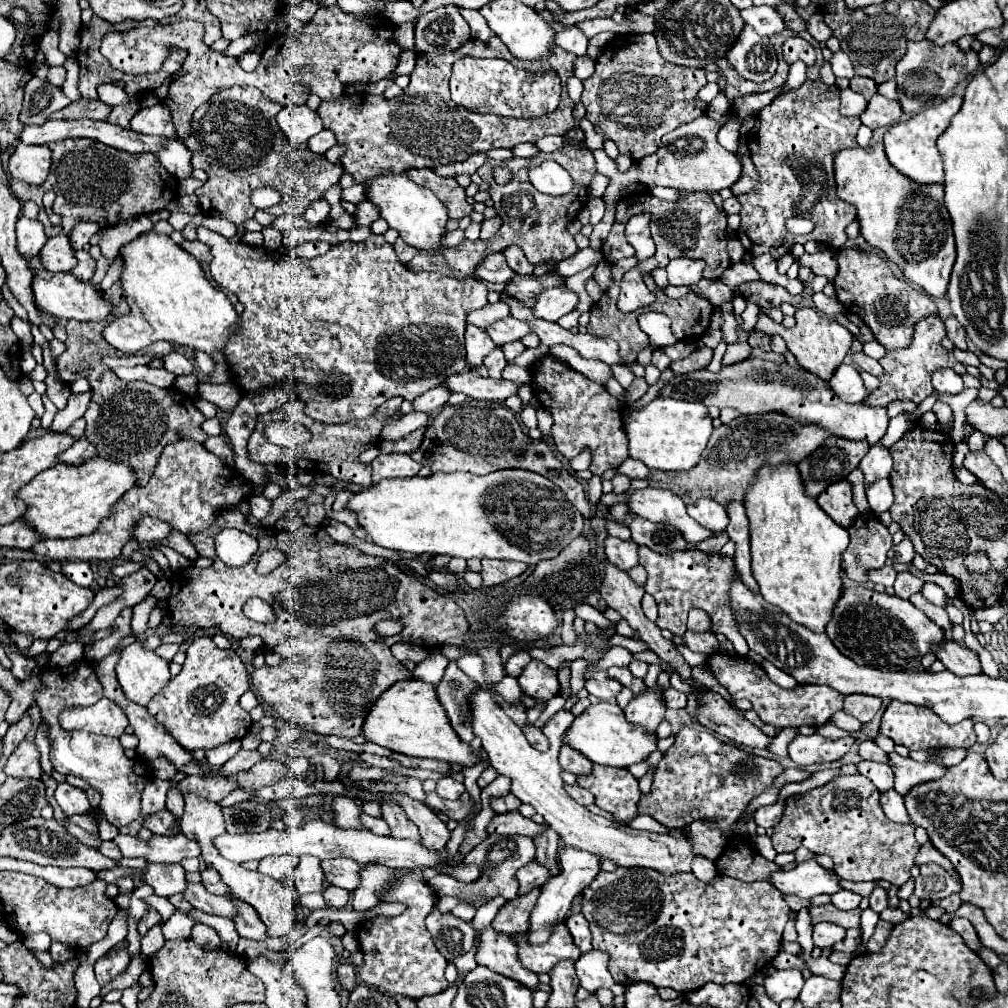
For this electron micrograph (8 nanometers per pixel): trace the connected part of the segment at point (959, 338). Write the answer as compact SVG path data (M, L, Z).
M951 315L951 317L945 319L945 327L947 327L947 335L949 335L949 339L955 343L955 347L965 351L965 349L967 349L967 341L965 341L965 331L963 331L963 327L959 325L959 321Z

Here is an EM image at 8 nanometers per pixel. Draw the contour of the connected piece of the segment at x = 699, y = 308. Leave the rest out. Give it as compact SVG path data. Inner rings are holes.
M687 293L681 299L669 299L667 295L655 295L657 305L651 305L651 311L665 313L673 321L673 335L681 341L697 341L709 327L709 317L713 305L693 293Z

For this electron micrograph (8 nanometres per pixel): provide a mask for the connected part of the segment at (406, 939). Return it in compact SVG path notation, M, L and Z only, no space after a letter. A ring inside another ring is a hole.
M399 873L381 895L383 903L403 903L405 911L393 919L371 917L359 923L357 939L363 951L365 963L359 967L359 977L367 985L373 985L381 993L403 995L409 999L421 999L425 995L437 995L449 985L443 977L447 959L439 953L431 933L425 927L425 917L435 909L437 897L427 881L415 873Z

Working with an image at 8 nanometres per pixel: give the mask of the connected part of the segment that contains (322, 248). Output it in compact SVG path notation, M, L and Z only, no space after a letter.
M317 241L317 243L303 243L303 245L295 247L293 253L295 253L297 257L301 257L301 259L311 259L311 257L319 257L319 255L327 253L329 247L331 247L329 243L319 243L319 241Z

